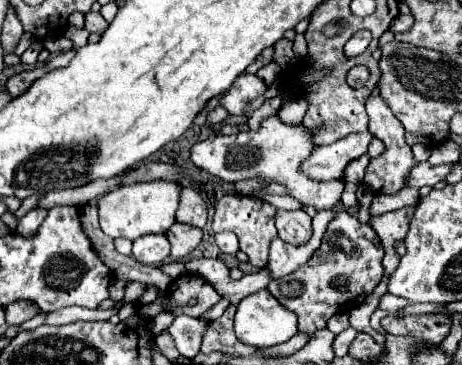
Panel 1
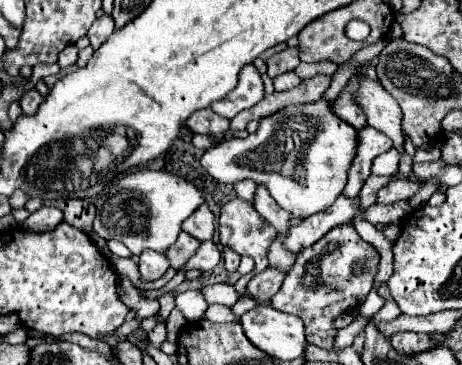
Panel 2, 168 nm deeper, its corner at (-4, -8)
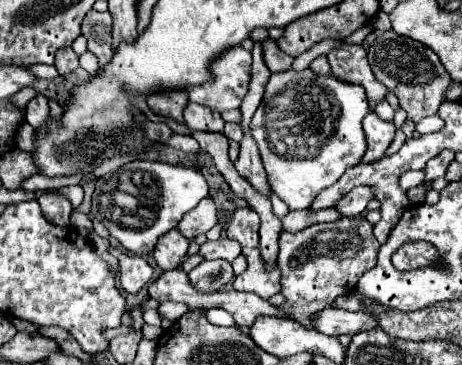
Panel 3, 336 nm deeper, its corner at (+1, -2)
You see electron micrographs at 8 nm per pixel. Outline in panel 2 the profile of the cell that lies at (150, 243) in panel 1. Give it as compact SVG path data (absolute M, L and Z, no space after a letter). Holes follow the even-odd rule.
M144 250L140 256L138 256L138 270L142 274L144 280L156 280L160 278L170 266L170 260L160 254L160 252L154 252L154 250Z

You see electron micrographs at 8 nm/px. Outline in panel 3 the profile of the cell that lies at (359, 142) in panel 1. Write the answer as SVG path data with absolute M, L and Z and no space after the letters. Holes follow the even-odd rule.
M373 110L363 118L363 130L367 136L367 152L363 156L361 162L373 162L379 160L387 146L393 142L395 138L395 124L393 120L381 120Z

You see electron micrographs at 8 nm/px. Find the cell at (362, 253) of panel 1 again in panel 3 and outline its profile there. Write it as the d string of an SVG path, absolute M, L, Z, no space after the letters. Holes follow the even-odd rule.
M363 214L327 224L313 224L299 232L281 230L277 262L281 268L281 294L287 298L281 310L303 326L313 328L311 316L317 310L331 306L337 296L355 288L357 280L375 266L379 246L381 244L373 236L373 224L369 224ZM339 254L349 254L349 258L341 258Z

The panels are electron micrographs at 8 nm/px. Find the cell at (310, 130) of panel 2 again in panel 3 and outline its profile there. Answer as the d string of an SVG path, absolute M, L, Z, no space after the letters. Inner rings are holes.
M305 68L301 72L285 70L269 76L265 84L263 102L257 108L251 122L251 134L259 146L271 188L289 206L289 210L309 208L315 196L323 188L335 184L347 168L357 166L361 162L367 150L367 140L361 128L361 120L369 110L371 108L365 96L365 88L361 84L341 82L333 74L319 76L311 68Z

